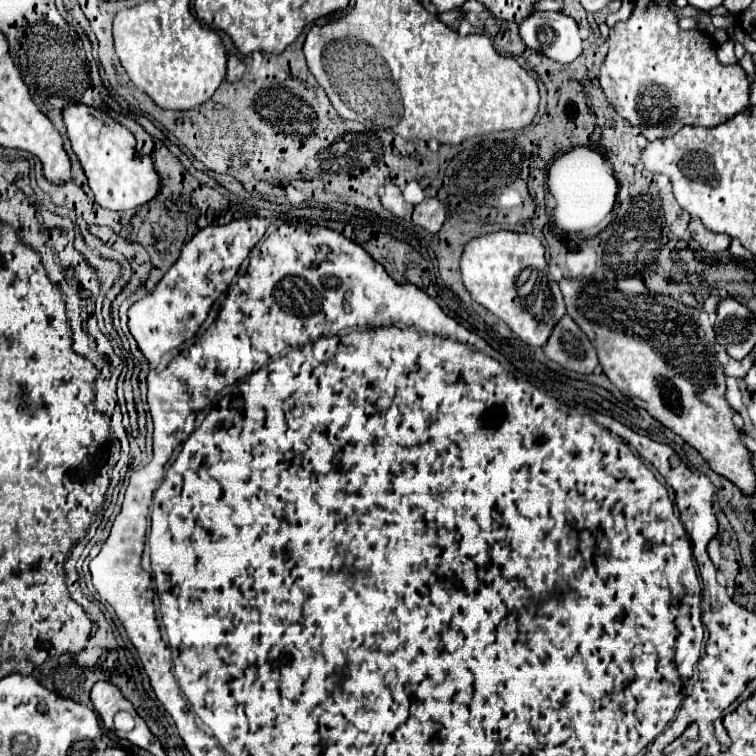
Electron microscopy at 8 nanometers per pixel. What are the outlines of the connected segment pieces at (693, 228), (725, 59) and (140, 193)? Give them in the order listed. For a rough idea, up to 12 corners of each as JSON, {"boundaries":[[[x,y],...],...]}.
{"boundaries":[[[698,218],[690,220],[692,238],[710,254],[730,248],[728,236],[706,230]],[[733,40],[718,46],[717,58],[724,65],[738,63]],[[64,108],[96,202],[132,210],[160,192],[148,154],[106,112]]]}

